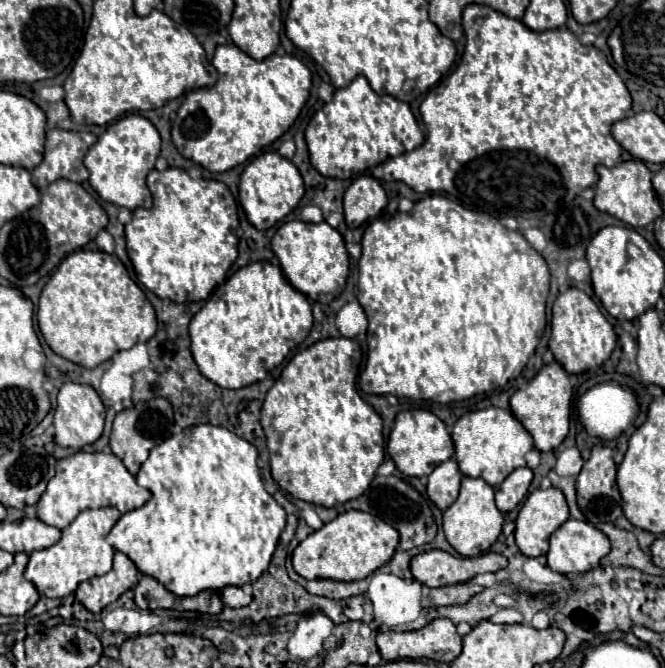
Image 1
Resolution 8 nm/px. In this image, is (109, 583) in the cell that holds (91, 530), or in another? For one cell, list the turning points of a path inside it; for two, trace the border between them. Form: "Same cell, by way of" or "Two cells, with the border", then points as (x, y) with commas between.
Two cells, with the border (75, 593), (82, 582), (98, 576), (104, 576), (104, 574), (107, 574), (112, 569), (115, 551)

